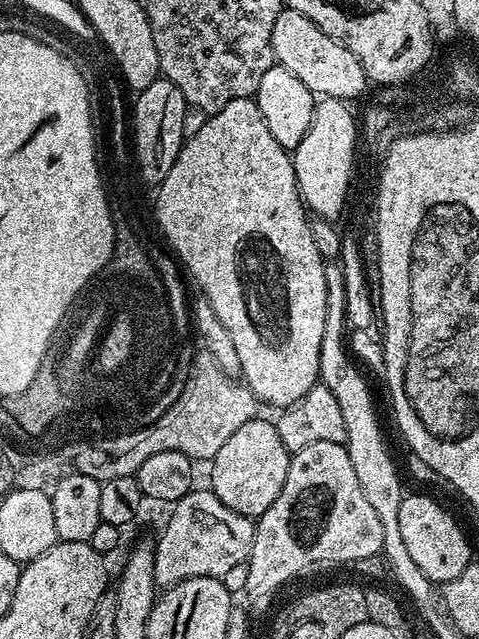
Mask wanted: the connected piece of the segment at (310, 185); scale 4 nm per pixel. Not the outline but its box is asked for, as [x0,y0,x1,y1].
[293,98,357,221]

